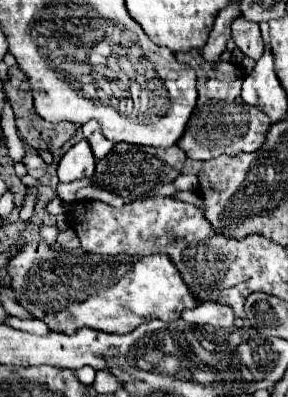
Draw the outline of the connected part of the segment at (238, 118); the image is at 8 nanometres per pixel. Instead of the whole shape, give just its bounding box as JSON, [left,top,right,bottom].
[175,50,269,160]

